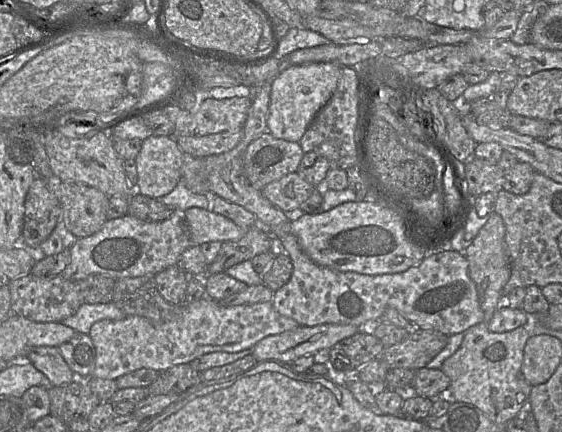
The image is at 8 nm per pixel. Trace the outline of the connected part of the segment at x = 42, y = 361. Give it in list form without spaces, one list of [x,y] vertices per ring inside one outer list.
[[[36,347],[25,358],[47,376],[51,386],[67,385],[77,379],[58,347]]]

